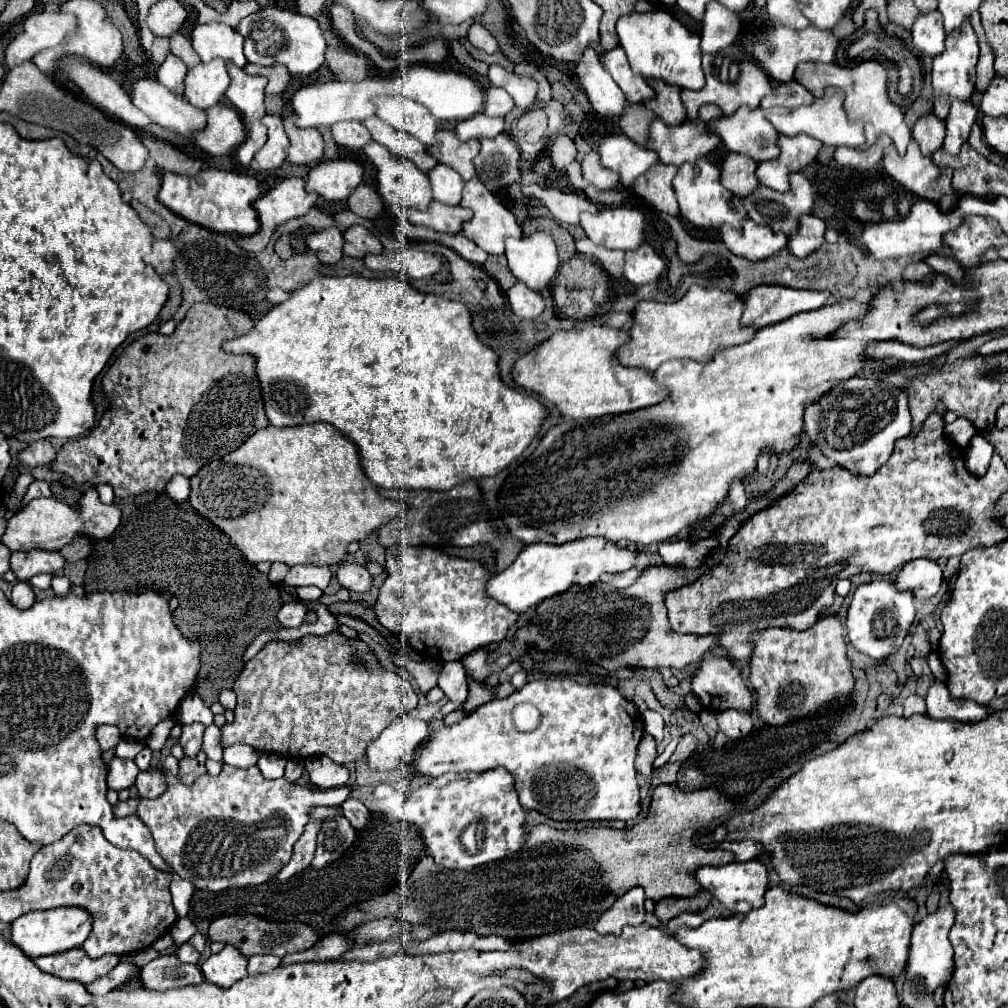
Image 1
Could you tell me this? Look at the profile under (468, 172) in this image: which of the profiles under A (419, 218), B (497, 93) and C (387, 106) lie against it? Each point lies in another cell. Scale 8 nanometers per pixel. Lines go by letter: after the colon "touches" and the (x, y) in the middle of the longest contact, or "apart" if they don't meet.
A: apart
B: apart
C: touches (435, 138)

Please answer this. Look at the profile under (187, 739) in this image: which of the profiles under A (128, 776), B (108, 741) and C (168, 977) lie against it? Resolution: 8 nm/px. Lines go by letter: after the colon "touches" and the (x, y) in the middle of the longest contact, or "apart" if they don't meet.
A: apart
B: apart
C: apart

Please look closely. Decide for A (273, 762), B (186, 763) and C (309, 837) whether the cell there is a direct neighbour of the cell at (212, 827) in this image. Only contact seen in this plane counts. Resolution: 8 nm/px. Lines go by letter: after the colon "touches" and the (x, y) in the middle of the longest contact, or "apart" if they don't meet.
A: touches (267, 777)
B: touches (182, 781)
C: touches (292, 851)

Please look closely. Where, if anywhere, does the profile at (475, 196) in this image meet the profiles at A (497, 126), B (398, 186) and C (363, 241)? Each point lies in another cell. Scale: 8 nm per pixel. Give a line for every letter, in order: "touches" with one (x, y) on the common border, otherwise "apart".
A: apart
B: apart
C: apart

